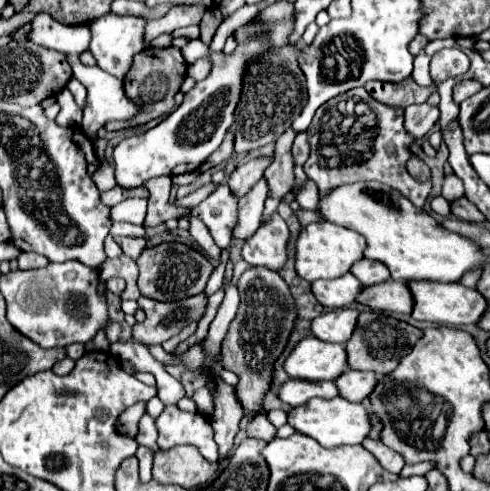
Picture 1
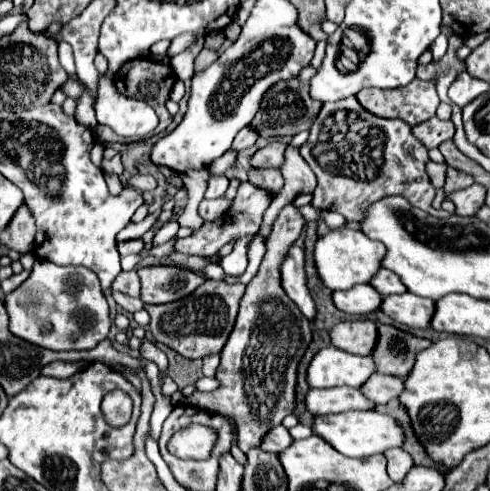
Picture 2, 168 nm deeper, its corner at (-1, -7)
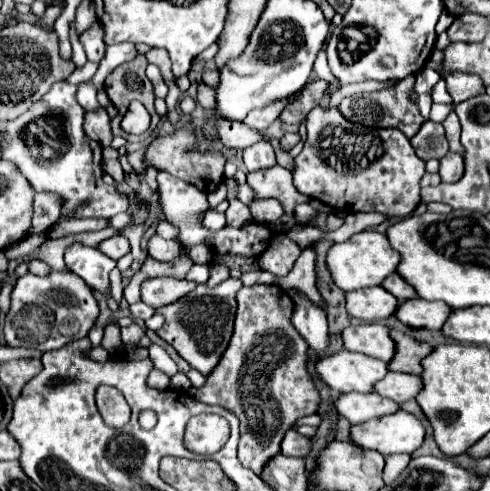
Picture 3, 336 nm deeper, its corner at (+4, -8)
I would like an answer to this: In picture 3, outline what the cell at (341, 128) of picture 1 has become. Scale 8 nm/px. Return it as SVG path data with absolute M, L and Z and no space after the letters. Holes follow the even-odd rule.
M320 104L308 114L308 140L304 142L302 152L294 158L292 180L298 192L316 198L330 208L342 212L380 212L390 218L408 216L420 202L420 178L424 176L424 160L420 160L410 144L410 140L396 128L364 128L342 118L338 108L326 110L326 104Z

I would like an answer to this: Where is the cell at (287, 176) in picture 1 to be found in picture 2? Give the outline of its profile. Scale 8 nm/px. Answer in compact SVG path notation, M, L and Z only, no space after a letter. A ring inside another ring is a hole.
M287 203L273 223L263 263L247 285L235 327L221 351L221 365L215 375L221 381L221 387L211 393L195 393L187 399L187 405L191 407L231 415L239 427L239 447L243 453L259 447L263 435L279 425L295 405L297 363L311 341L311 323L281 289L279 267L291 243L301 235L303 225L305 219L295 203Z

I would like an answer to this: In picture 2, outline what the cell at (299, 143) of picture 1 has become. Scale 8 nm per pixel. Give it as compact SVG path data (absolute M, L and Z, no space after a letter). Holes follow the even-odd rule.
M289 145L287 147L287 173L283 173L285 185L279 191L279 195L273 199L273 203L269 205L269 209L263 215L263 225L259 229L261 235L269 235L271 233L271 225L275 221L275 217L279 215L281 207L287 205L289 201L293 201L297 197L297 193L313 193L317 181L313 171L309 169L309 165L305 163L305 159L299 155L299 149Z

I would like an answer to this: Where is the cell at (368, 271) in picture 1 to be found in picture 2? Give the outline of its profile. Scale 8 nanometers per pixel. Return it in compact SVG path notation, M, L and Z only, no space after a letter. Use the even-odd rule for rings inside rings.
M389 269L377 271L377 277L373 277L373 279L369 281L369 285L375 287L377 291L381 291L383 297L385 297L385 295L391 295L391 293L405 293L405 291L407 291L405 285L401 283L401 279L399 279L393 271L389 271Z

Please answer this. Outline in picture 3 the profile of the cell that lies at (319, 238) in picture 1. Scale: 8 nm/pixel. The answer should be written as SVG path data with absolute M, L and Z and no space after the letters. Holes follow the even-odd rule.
M364 230L354 234L350 240L342 244L334 244L328 252L328 270L332 272L334 282L344 290L360 290L368 286L380 286L386 276L396 272L400 264L400 254L390 246L386 234L374 232L374 230Z

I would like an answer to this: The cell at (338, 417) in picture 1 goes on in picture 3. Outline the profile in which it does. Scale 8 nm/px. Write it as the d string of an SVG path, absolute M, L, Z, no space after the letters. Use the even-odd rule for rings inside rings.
M396 412L352 426L352 440L364 450L376 450L384 456L412 454L422 446L426 428L410 412Z

